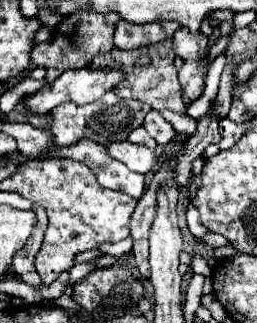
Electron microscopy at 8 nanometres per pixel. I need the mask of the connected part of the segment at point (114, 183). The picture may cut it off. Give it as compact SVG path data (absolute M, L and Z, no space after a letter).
M79 140L73 146L53 148L53 152L57 152L61 158L71 158L87 164L103 188L119 190L133 198L141 198L145 192L145 178L137 172L131 172L119 160L113 160L109 150L93 140Z

